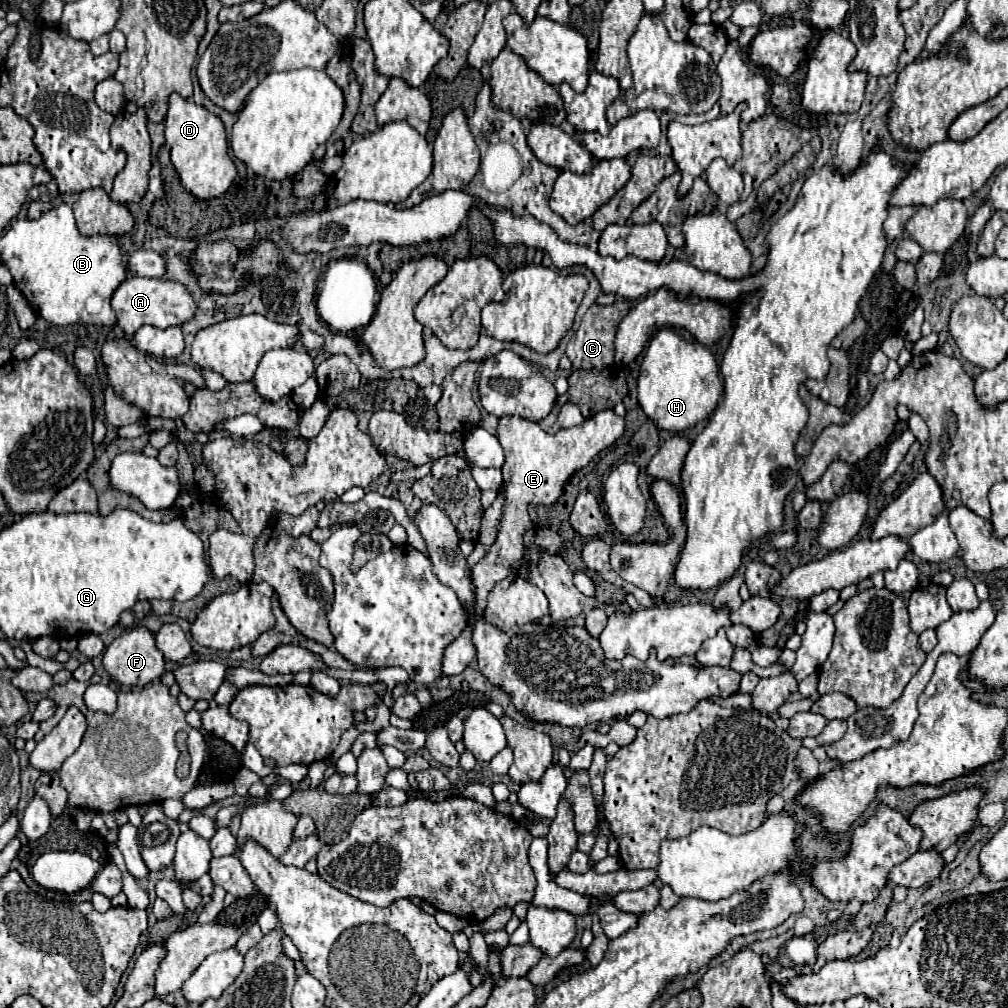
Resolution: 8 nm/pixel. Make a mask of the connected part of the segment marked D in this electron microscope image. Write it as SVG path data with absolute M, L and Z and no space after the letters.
M180 94L170 96L168 114L164 118L166 144L170 144L172 164L180 174L182 186L200 200L208 200L224 194L236 178L236 166L228 156L228 142L222 120L208 112L204 106L182 98Z

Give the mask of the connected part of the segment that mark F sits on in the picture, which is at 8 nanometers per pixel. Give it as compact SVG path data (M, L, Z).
M136 626L130 632L124 632L120 638L116 638L104 652L104 668L122 686L134 688L134 686L146 686L152 680L158 680L160 674L164 674L164 656L156 646L154 634L146 626Z

